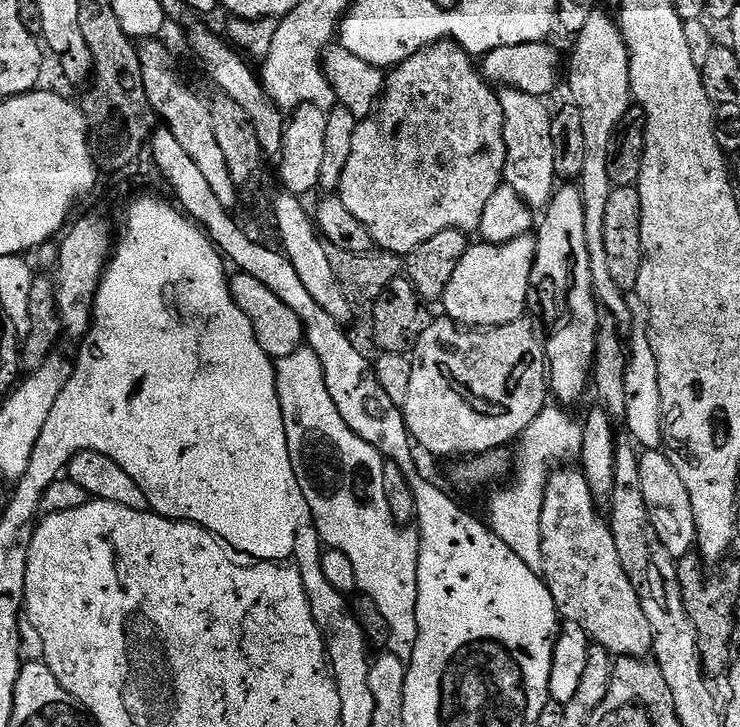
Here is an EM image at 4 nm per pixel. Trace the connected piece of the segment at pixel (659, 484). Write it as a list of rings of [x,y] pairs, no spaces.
[[[648,450],[641,455],[638,474],[642,481],[642,494],[646,498],[646,510],[650,510],[650,522],[654,522],[654,530],[662,546],[666,546],[674,558],[689,555],[696,548],[694,506],[690,506],[690,493],[678,470],[674,470],[674,462],[670,462],[663,450]]]

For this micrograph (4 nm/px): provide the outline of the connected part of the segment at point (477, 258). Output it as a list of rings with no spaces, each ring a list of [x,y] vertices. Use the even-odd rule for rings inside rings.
[[[518,236],[501,244],[473,243],[450,278],[442,297],[443,315],[455,324],[473,330],[497,328],[521,319],[530,300],[530,270],[536,257],[536,237]]]

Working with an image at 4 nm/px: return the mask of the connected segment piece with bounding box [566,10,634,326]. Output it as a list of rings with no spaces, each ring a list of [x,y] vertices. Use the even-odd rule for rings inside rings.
[[[603,10],[590,14],[586,26],[582,26],[582,30],[575,33],[574,40],[576,45],[572,48],[572,61],[569,64],[567,61],[566,64],[566,84],[568,80],[571,103],[582,114],[582,130],[586,130],[586,162],[578,177],[578,187],[586,214],[586,250],[590,254],[591,291],[600,307],[610,310],[617,324],[627,326],[632,320],[632,308],[628,305],[629,297],[610,274],[610,266],[606,259],[604,222],[606,205],[610,202],[610,194],[614,187],[612,172],[608,169],[608,155],[611,157],[614,152],[612,135],[615,134],[616,127],[618,132],[625,123],[624,115],[627,114],[628,107],[633,107],[634,104],[630,86],[628,47],[613,13],[611,16]]]

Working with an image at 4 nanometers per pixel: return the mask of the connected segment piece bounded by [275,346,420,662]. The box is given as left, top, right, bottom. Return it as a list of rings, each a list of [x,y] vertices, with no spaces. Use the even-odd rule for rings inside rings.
[[[301,346],[296,352],[275,361],[276,385],[282,406],[282,418],[286,426],[286,442],[290,450],[290,462],[306,494],[306,502],[312,511],[321,541],[329,548],[342,550],[354,565],[357,589],[365,592],[376,603],[382,619],[388,623],[388,636],[392,639],[390,651],[406,662],[411,661],[412,651],[418,642],[418,558],[420,538],[415,531],[405,530],[390,514],[390,502],[386,502],[384,489],[385,457],[374,445],[367,444],[342,418],[330,390],[326,388],[324,367],[312,348]]]

